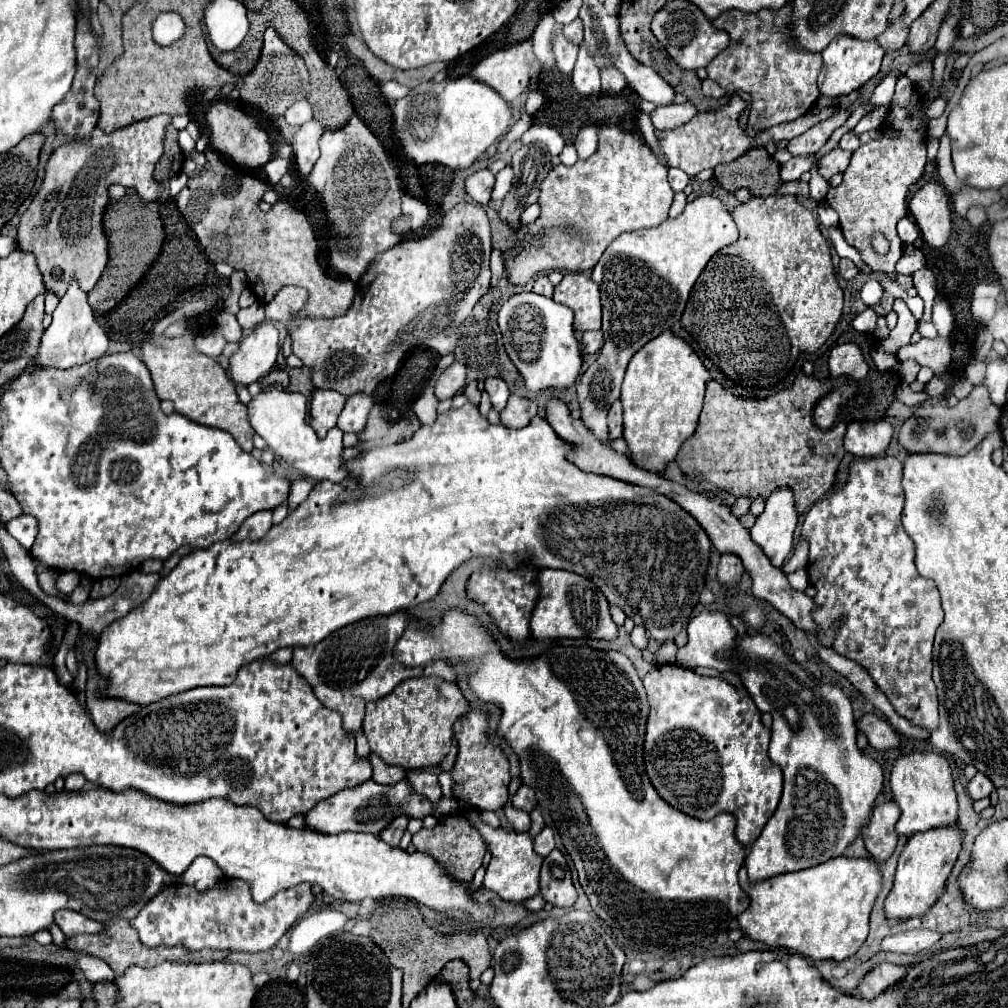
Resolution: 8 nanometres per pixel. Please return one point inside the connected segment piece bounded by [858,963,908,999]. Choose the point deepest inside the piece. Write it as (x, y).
(881, 978)

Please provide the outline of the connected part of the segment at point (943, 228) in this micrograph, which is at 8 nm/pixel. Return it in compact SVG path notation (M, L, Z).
M926 183L910 201L910 213L918 227L922 229L922 237L932 247L946 245L952 233L950 199L940 183Z

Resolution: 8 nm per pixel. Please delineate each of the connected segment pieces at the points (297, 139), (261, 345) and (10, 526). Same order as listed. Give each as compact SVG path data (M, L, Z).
M312 119L304 125L298 127L298 131L292 137L292 151L294 151L294 159L298 165L298 171L302 175L308 175L314 167L314 163L320 157L320 149L318 149L318 139L322 135L324 127Z
M266 321L240 341L238 351L228 359L228 373L236 385L250 385L270 373L276 355L278 329Z
M18 515L18 517L10 519L4 527L6 527L6 531L8 531L26 551L32 549L34 539L36 539L36 533L38 533L38 523L36 523L34 517L30 517L30 515Z

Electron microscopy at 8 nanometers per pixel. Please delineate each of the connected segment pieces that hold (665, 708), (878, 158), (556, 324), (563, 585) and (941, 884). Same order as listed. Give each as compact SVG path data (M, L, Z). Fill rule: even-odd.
M672 663L658 665L646 673L642 681L650 703L644 735L644 765L658 795L674 809L696 819L712 819L722 811L732 813L738 821L738 841L744 845L756 841L778 807L782 795L782 769L768 757L770 729L762 725L760 711L750 695L724 677L700 677L692 669Z
M914 91L914 97L912 97L912 103L908 107L890 107L890 113L886 117L886 127L890 131L898 131L900 137L896 139L880 139L880 141L870 141L866 145L862 145L854 155L852 155L852 161L844 173L844 181L830 189L828 195L826 195L826 201L828 205L840 215L840 229L844 233L844 239L848 241L848 245L852 245L862 261L866 265L870 265L874 271L882 271L882 273L894 273L896 271L896 263L898 259L902 257L902 241L896 233L896 223L906 217L906 195L908 195L908 189L910 185L914 185L922 171L924 171L924 165L926 165L926 147L924 147L924 137L926 137L926 123L922 119L922 95ZM872 231L882 231L886 235L886 239L890 241L890 251L888 255L878 255L872 245L870 245L870 235Z
M516 293L498 311L498 325L510 361L520 371L526 389L532 393L546 389L570 389L582 369L582 345L572 327L574 313L544 295Z
M542 569L540 571L540 601L532 613L532 633L536 639L616 639L618 625L612 621L608 601L604 593L590 583L586 577L562 571Z
M960 823L936 827L930 831L920 831L908 839L898 859L894 887L884 903L886 915L890 919L920 917L926 909L930 909L930 905L938 899L938 895L942 895L946 887L946 879L950 877L952 867L960 855L962 841L964 841L964 833L962 833Z

